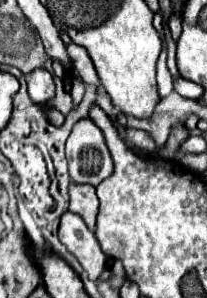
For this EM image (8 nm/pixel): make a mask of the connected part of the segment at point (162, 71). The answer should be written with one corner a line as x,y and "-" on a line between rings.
166,46
162,48
160,58
158,58
158,90
160,90
160,96
162,98
174,90
172,76
170,76
170,72
166,68

